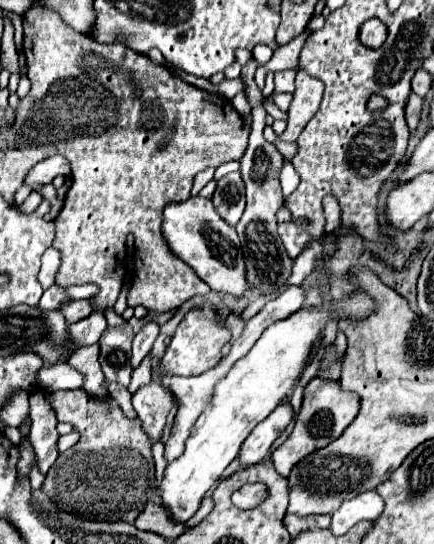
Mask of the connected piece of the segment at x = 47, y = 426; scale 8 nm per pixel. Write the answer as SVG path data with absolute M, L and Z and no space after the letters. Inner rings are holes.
M34 390L30 394L30 418L32 418L32 428L28 438L32 440L32 446L36 450L38 458L38 470L42 474L48 472L48 468L54 464L58 450L56 450L56 416L54 410L48 402L48 394Z

